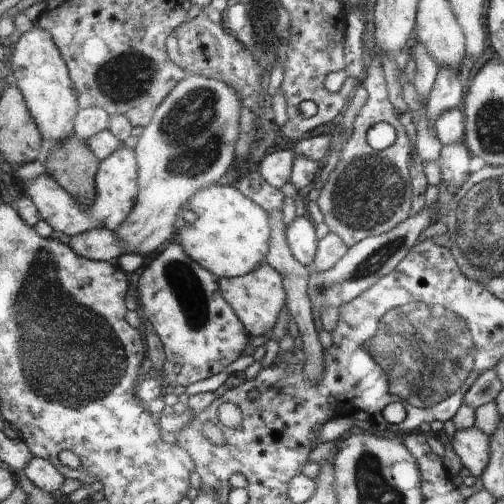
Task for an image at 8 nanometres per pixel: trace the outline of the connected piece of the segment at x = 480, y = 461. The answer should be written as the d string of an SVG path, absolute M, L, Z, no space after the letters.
M473 426L468 430L456 431L451 444L462 465L476 479L481 478L490 464L490 437Z

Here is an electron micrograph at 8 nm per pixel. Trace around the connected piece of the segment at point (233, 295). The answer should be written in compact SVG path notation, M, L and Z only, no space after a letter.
M269 263L263 264L256 272L238 278L223 278L219 282L223 298L242 320L251 337L263 336L273 331L279 318L286 314L288 297L282 275Z

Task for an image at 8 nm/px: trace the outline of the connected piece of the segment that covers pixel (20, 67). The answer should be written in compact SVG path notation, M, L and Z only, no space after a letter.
M36 24L29 32L21 36L11 58L12 79L23 92L27 107L38 123L44 138L56 141L70 137L74 132L74 118L79 112L78 94L74 88L67 64L53 41L49 31Z

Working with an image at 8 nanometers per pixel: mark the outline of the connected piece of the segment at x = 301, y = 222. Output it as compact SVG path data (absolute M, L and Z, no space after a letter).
M307 214L290 222L286 229L286 238L295 259L308 270L312 270L320 242L315 232L315 224Z

